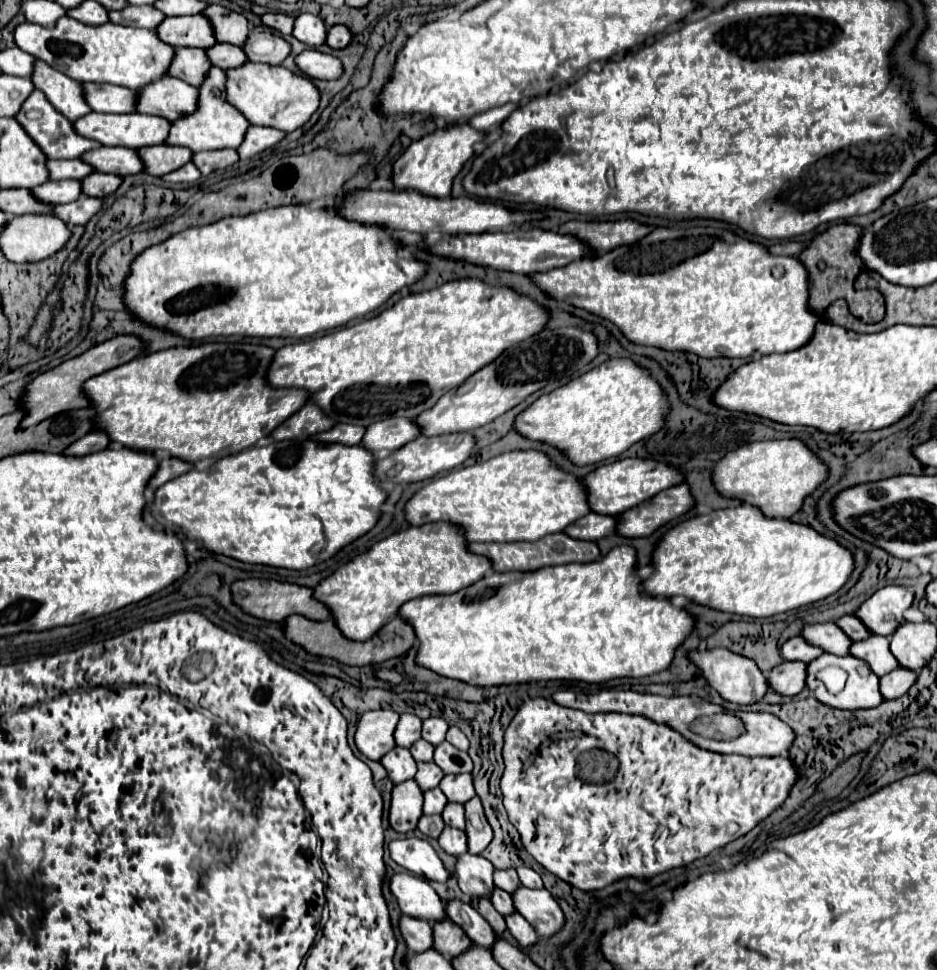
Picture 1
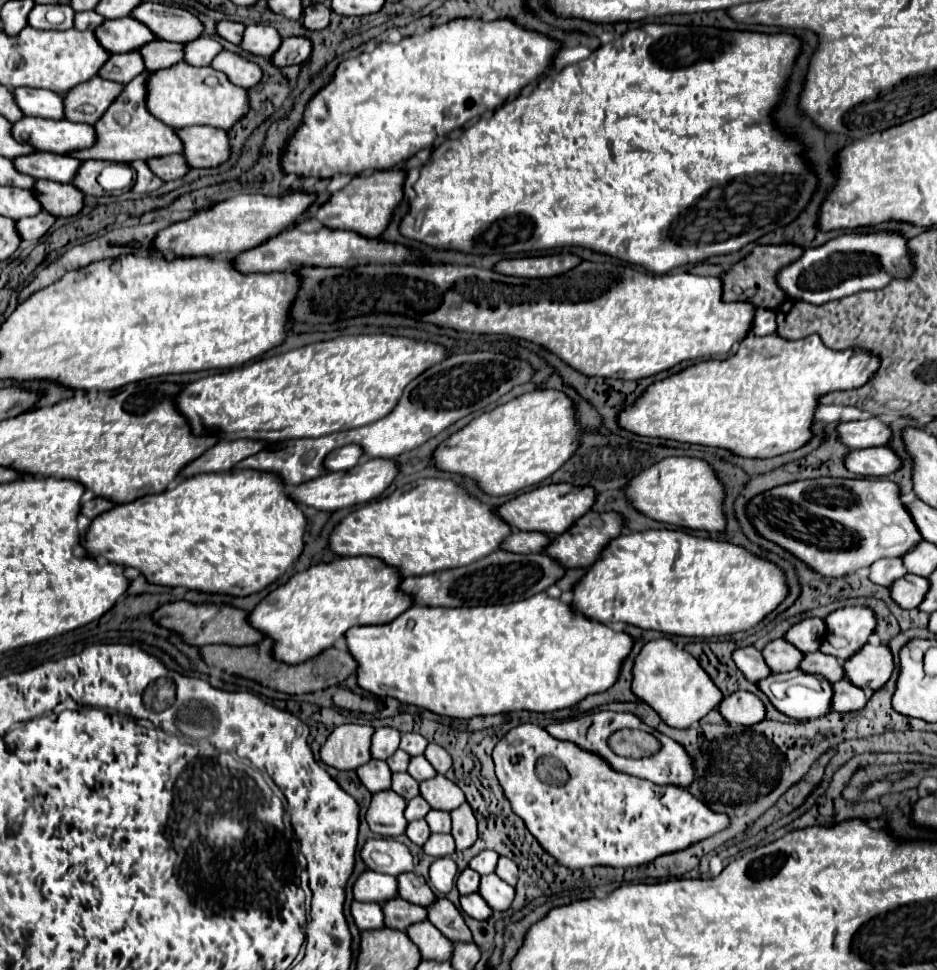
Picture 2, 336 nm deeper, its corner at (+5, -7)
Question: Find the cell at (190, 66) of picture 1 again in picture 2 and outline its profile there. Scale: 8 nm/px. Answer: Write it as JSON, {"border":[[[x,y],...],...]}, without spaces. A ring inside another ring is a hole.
{"border":[[[126,52],[126,54],[112,54],[98,70],[98,76],[104,80],[118,82],[118,84],[128,84],[134,76],[142,72],[144,72],[144,62],[140,54]]]}

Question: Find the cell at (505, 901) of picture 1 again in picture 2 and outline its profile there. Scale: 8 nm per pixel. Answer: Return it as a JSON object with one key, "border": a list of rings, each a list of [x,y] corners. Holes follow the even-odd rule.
{"border":[[[466,868],[458,874],[458,880],[456,880],[456,888],[460,894],[472,894],[472,892],[478,892],[476,886],[480,884],[480,874],[476,874],[474,870]]]}

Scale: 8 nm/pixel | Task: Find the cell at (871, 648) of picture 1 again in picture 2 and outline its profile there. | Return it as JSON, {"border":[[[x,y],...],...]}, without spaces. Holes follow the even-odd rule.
{"border":[[[812,652],[812,654],[804,654],[800,666],[798,666],[802,672],[806,674],[816,674],[816,676],[822,676],[826,678],[828,682],[838,682],[844,678],[844,668],[842,668],[842,662],[838,658],[832,658],[832,656],[826,656],[826,654],[820,654],[820,652]]]}

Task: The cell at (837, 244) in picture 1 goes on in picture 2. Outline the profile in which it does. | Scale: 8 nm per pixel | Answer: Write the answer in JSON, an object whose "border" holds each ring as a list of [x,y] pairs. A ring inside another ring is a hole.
{"border":[[[780,244],[780,246],[756,246],[746,258],[742,258],[740,262],[732,264],[722,276],[722,300],[724,302],[732,302],[732,300],[744,300],[750,302],[758,308],[768,308],[774,310],[776,306],[780,306],[780,302],[786,300],[784,292],[778,290],[776,282],[774,282],[774,262],[776,262],[776,272],[784,266],[788,266],[790,262],[794,262],[796,258],[802,256],[802,248],[794,246],[794,244]]]}

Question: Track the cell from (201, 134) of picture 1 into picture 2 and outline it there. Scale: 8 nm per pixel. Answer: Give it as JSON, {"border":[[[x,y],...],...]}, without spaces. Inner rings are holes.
{"border":[[[142,72],[132,82],[128,82],[118,98],[110,104],[110,108],[104,112],[100,122],[94,124],[96,130],[96,142],[90,148],[68,152],[72,158],[78,158],[82,162],[86,160],[112,160],[112,162],[132,162],[132,160],[148,160],[156,156],[168,156],[168,154],[180,154],[180,138],[176,138],[174,130],[164,126],[160,120],[152,118],[146,110],[144,94],[146,94],[146,78],[150,72]]]}

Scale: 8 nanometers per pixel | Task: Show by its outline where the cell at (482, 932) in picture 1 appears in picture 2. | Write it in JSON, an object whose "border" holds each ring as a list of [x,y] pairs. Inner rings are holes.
{"border":[[[402,872],[396,876],[398,882],[398,894],[412,902],[412,904],[420,904],[420,906],[428,906],[428,902],[434,902],[434,894],[428,888],[426,880],[414,872]]]}

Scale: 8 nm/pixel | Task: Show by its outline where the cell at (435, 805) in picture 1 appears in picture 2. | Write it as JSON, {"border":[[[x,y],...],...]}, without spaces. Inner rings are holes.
{"border":[[[416,796],[416,798],[412,798],[412,800],[406,804],[404,816],[406,816],[408,822],[412,822],[412,820],[420,820],[420,818],[424,818],[424,816],[428,814],[428,810],[430,810],[428,802],[424,802],[424,798]]]}

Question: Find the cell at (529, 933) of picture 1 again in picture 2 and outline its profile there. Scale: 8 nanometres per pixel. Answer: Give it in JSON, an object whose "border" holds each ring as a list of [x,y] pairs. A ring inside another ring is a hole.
{"border":[[[466,894],[466,896],[460,896],[460,910],[476,920],[486,920],[492,910],[490,906],[484,902],[484,898],[480,898],[478,894]]]}

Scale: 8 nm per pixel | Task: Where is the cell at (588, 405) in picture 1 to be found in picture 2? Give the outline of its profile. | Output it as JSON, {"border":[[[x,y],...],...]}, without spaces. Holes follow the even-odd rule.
{"border":[[[536,390],[496,406],[494,410],[484,412],[468,422],[462,430],[454,432],[432,452],[432,462],[442,472],[460,474],[474,480],[478,488],[488,496],[506,496],[522,488],[536,486],[544,478],[552,476],[552,472],[556,472],[572,456],[576,442],[580,442],[580,426],[574,418],[574,404],[570,398],[558,390]]]}

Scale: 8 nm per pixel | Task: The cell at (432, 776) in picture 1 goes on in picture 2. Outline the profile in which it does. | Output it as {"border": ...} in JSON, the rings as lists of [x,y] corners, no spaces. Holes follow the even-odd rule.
{"border":[[[392,774],[392,786],[390,786],[396,794],[400,794],[404,800],[412,800],[416,798],[418,792],[418,782],[410,776],[410,774]]]}

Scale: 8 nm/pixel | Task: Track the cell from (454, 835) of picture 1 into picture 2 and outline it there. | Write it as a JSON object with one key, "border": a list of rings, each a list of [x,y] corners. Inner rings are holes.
{"border":[[[430,834],[426,844],[422,846],[424,854],[440,858],[440,856],[450,856],[454,854],[454,838],[452,834]]]}

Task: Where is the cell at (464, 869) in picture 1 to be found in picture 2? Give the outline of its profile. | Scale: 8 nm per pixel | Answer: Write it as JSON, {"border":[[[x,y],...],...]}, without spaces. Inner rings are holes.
{"border":[[[438,858],[430,866],[430,882],[440,894],[448,894],[456,882],[456,862],[452,858]]]}

